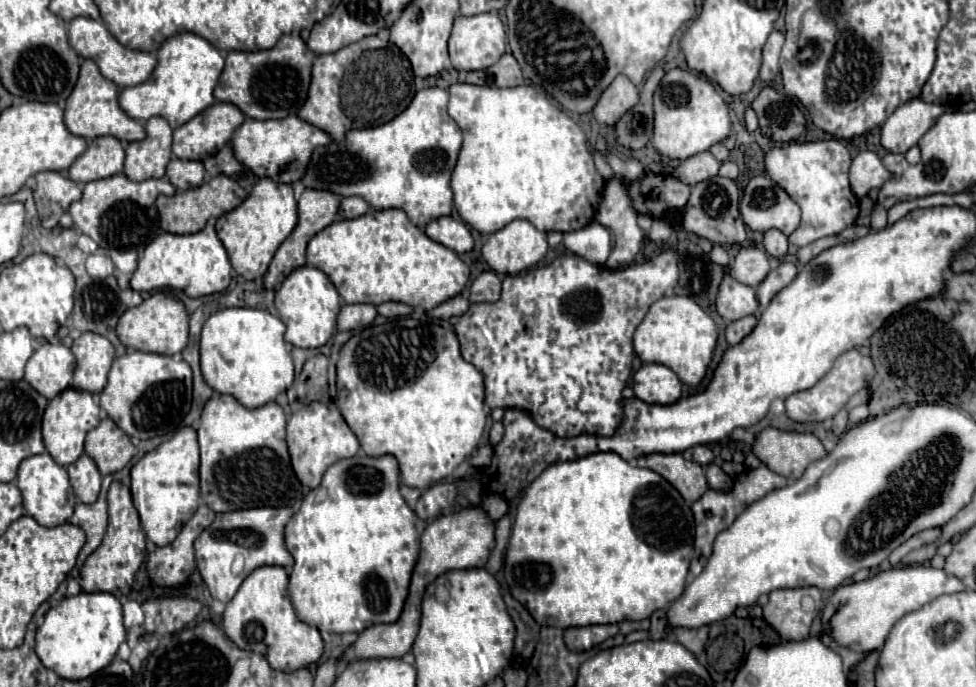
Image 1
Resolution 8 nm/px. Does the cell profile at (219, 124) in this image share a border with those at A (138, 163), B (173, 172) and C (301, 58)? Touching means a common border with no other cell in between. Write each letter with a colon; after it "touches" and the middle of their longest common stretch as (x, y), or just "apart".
A: touches (172, 143)
B: touches (186, 159)
C: touches (233, 104)

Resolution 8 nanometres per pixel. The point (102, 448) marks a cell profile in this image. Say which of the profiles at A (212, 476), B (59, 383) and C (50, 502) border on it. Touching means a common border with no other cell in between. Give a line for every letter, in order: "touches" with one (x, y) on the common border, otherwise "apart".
A: apart
B: apart
C: apart

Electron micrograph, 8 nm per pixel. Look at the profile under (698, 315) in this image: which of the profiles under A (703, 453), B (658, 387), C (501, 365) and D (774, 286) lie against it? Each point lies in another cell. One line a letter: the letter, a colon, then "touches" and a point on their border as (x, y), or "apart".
A: apart
B: touches (668, 368)
C: touches (644, 317)
D: apart

